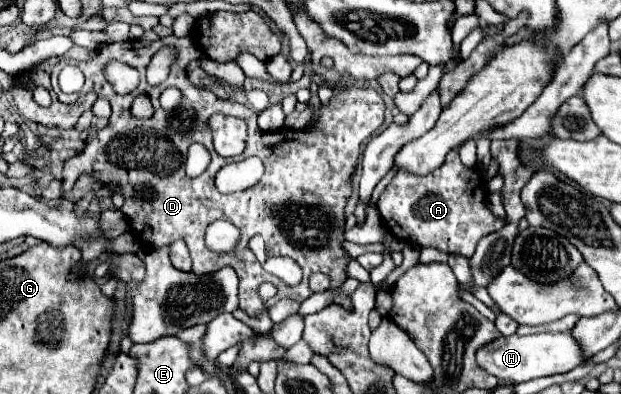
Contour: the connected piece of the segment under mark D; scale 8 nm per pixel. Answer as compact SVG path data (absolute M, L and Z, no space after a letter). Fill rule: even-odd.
M166 36L156 42L146 42L146 40L114 42L102 48L94 60L78 62L78 68L84 72L86 78L80 94L86 94L90 88L100 98L108 98L112 104L112 116L104 130L98 130L92 140L86 140L82 152L78 152L76 156L64 162L62 168L64 190L70 190L72 180L76 180L80 174L92 174L96 180L100 180L102 186L108 186L112 192L120 192L124 196L122 212L130 224L132 236L136 232L144 248L158 250L170 244L172 240L182 238L190 248L194 260L194 268L192 268L194 274L212 274L224 266L232 266L240 280L238 302L240 308L248 314L258 314L282 298L304 302L308 296L312 296L312 290L308 288L308 280L316 272L322 272L330 278L330 290L338 290L348 278L346 264L350 262L350 256L342 248L344 206L352 194L350 178L354 176L358 164L360 144L368 136L372 136L384 122L382 96L374 88L352 84L346 90L336 92L328 104L322 104L314 128L302 128L302 130L286 128L282 130L282 134L270 134L270 132L256 134L256 116L252 114L250 108L234 104L230 100L220 100L212 92L198 90L190 84L186 76L186 64L194 58L200 58L200 48L192 42L190 36L186 38ZM162 46L174 46L176 60L170 66L168 80L152 88L146 84L144 72L154 52ZM112 60L120 60L128 66L134 66L142 74L140 86L132 94L120 96L112 92L112 86L108 84L106 76L98 76L98 70L102 70ZM168 86L176 86L184 96L180 108L174 108L170 112L164 110L158 102L160 94ZM142 92L152 92L152 104L156 112L150 120L136 120L130 114L132 100ZM216 112L234 114L248 122L250 136L244 154L236 158L224 158L216 154L212 146L212 132L208 130L208 118ZM196 142L210 152L212 164L204 170L202 176L188 178L184 172L186 152L188 146ZM248 156L260 156L260 160L264 162L266 170L260 182L238 194L216 192L214 186L216 172L222 166L230 162L246 160ZM214 220L228 220L234 226L238 226L242 238L234 252L220 256L206 248L204 232L206 226ZM254 234L260 234L264 238L268 256L288 256L302 266L300 284L286 286L280 278L264 272L264 268L258 264L258 260L248 248L248 240ZM262 282L272 282L278 288L276 298L268 302L260 300L258 286Z

